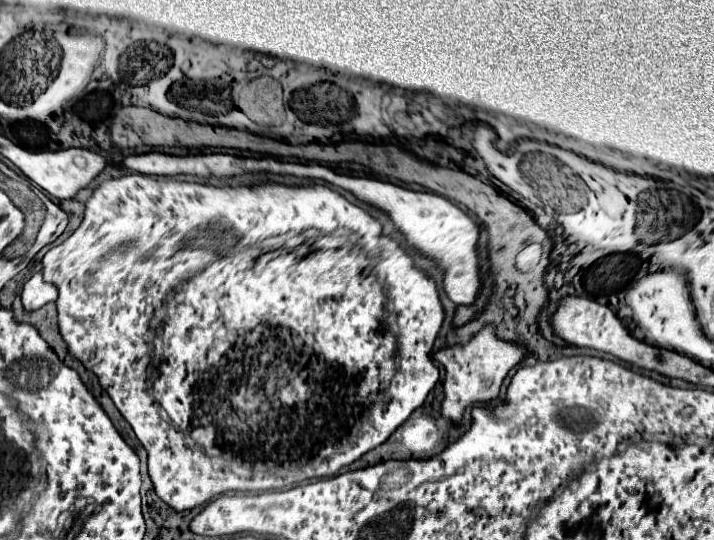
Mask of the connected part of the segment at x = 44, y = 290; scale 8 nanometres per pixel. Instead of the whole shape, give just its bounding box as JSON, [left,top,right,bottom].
[21,272,57,312]

